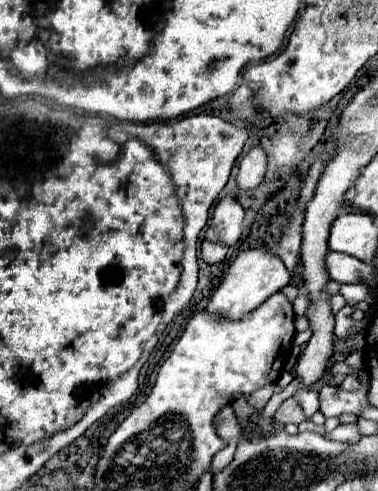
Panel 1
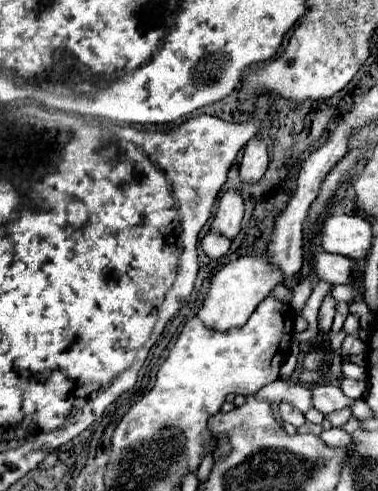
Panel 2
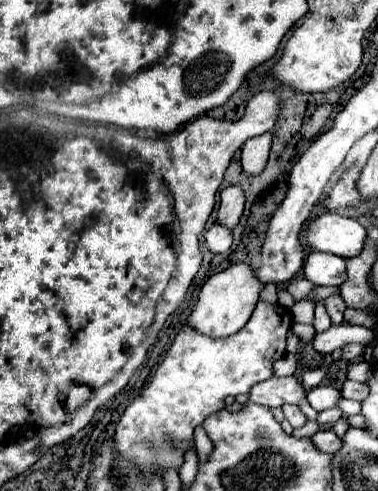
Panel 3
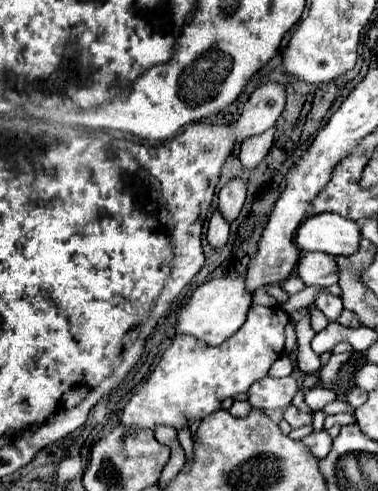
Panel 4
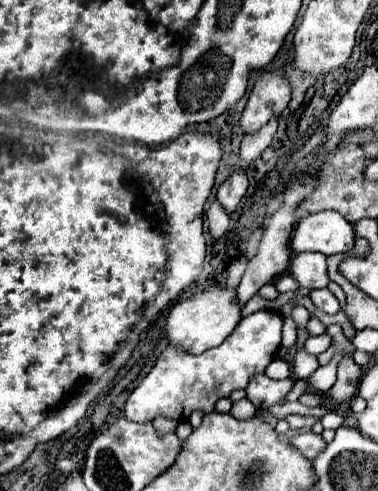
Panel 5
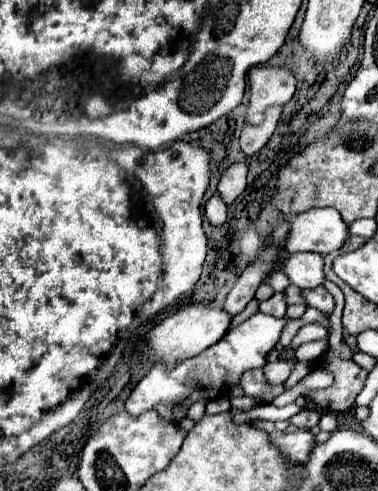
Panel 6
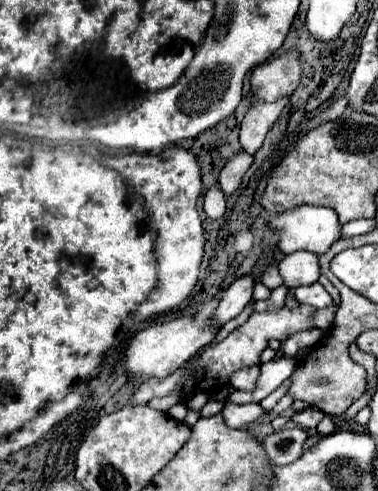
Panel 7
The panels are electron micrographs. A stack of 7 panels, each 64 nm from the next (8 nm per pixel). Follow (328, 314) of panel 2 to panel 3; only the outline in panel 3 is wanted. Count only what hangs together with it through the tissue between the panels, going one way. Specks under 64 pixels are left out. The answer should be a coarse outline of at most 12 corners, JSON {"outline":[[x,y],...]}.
{"outline":[[316,304],[314,328],[316,332],[330,328],[330,318],[326,316],[324,304]]}

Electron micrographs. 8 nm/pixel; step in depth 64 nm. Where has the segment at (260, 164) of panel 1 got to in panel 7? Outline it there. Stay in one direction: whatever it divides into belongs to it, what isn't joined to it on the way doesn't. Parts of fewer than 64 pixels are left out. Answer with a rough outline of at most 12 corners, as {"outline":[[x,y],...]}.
{"outline":[[288,96],[276,102],[252,100],[240,144],[254,154],[272,128]]}

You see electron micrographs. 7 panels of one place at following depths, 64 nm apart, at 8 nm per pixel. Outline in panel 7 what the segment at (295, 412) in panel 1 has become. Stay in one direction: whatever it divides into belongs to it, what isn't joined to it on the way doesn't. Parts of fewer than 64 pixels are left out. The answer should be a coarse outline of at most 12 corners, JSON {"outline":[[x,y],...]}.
{"outline":[[306,408],[292,416],[302,428],[316,428],[322,412]]}

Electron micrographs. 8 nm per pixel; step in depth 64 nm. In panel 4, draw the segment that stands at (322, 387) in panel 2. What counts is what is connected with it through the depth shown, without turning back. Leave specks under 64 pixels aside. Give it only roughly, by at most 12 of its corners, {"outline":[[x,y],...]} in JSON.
{"outline":[[314,386],[304,392],[312,410],[324,408],[336,398],[330,388]]}

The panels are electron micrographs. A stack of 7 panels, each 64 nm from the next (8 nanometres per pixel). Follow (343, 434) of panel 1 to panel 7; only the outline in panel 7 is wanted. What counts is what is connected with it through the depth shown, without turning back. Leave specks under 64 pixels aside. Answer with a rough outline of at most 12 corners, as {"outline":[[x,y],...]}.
{"outline":[[284,428],[262,438],[270,464],[302,456],[306,430]]}

